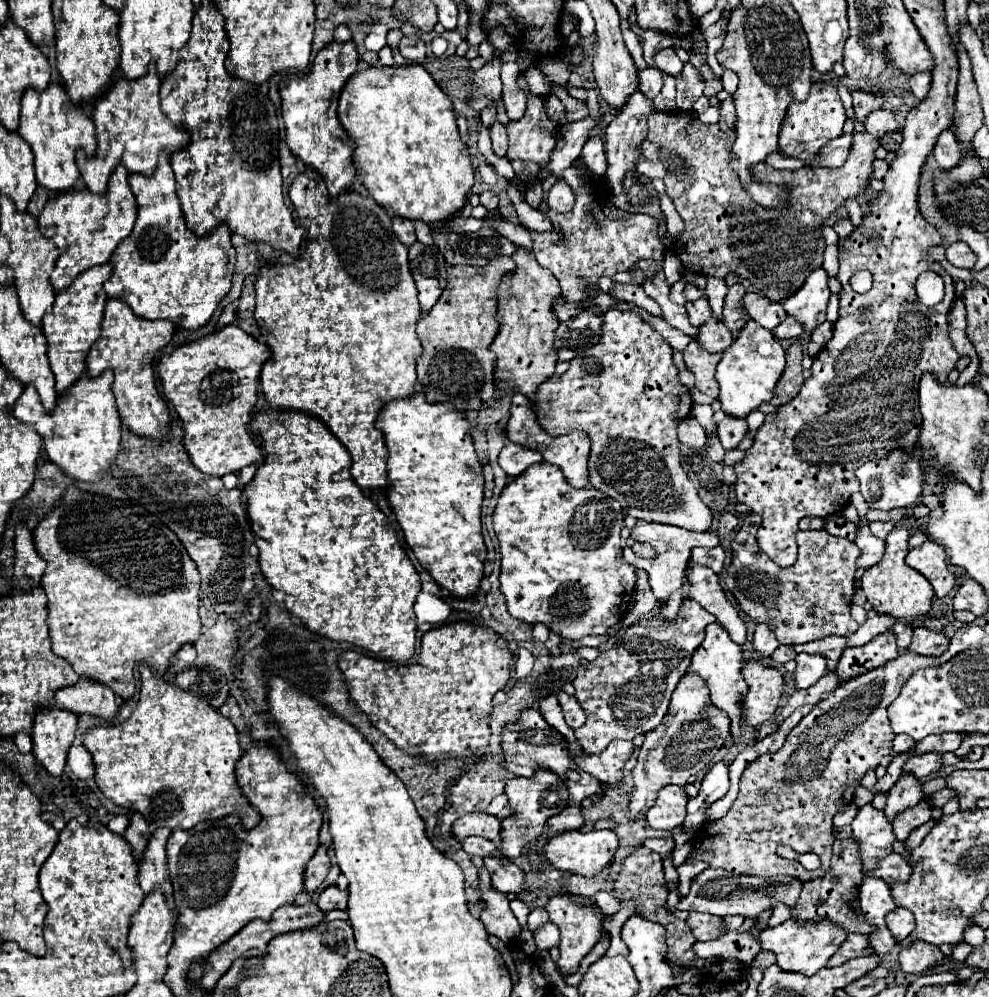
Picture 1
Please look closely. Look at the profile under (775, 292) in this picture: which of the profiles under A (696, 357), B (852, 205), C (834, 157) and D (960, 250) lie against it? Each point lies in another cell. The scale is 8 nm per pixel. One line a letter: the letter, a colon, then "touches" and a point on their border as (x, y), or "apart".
A: apart
B: touches (846, 200)
C: touches (841, 164)
D: apart

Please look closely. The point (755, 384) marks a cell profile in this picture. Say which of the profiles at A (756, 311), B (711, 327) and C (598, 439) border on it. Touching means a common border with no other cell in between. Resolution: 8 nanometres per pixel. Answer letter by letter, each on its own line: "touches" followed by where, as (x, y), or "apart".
A: touches (760, 325)
B: touches (728, 345)
C: apart

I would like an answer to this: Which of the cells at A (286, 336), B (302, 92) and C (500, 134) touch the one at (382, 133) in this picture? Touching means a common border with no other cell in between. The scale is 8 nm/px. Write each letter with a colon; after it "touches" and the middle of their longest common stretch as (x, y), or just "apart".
A: touches (376, 202)
B: touches (343, 128)
C: apart

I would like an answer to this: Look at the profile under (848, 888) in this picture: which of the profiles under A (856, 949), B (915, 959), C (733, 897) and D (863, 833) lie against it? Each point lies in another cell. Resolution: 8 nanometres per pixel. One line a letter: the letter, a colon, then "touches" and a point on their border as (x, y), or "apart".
A: touches (859, 933)
B: apart
C: touches (799, 896)
D: touches (858, 855)

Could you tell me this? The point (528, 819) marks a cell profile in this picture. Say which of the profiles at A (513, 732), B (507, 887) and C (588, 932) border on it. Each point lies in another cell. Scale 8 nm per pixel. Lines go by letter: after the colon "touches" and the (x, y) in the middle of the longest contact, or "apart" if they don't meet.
A: touches (543, 769)
B: touches (503, 858)
C: apart

